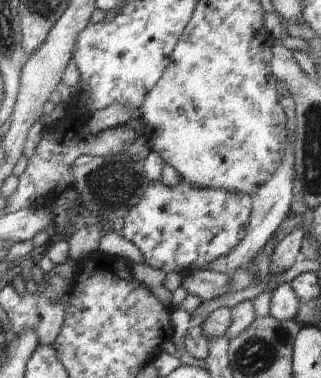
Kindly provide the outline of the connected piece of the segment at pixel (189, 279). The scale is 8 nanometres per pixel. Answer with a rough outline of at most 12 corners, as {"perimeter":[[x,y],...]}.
{"perimeter":[[196,269],[181,286],[203,302],[231,291],[229,274]]}

